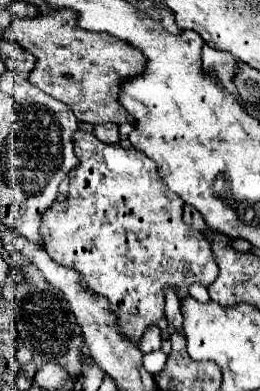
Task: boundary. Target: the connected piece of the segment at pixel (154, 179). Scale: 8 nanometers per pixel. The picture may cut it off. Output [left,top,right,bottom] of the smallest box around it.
[40,131,218,345]

